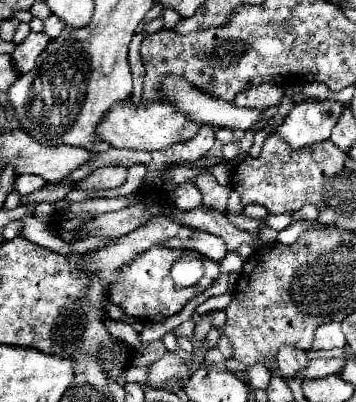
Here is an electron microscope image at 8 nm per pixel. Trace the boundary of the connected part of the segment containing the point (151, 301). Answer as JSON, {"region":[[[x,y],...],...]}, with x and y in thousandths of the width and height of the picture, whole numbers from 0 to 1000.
{"region":[[[435,609],[419,624],[407,624],[402,634],[385,634],[362,659],[351,659],[329,674],[329,699],[306,709],[312,754],[334,759],[357,784],[385,789],[407,803],[447,803],[447,799],[469,794],[475,784],[503,779],[531,744],[542,744],[548,734],[576,724],[615,689],[615,659],[598,654],[593,644],[581,644],[581,639],[565,639],[576,649],[576,689],[542,714],[492,714],[486,694],[475,684],[480,659],[486,659],[492,644],[520,639],[525,629],[542,629],[542,624],[475,619],[475,614]]]}

